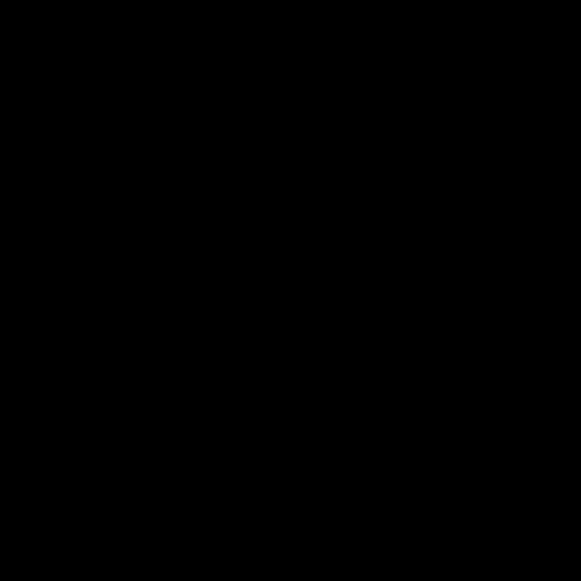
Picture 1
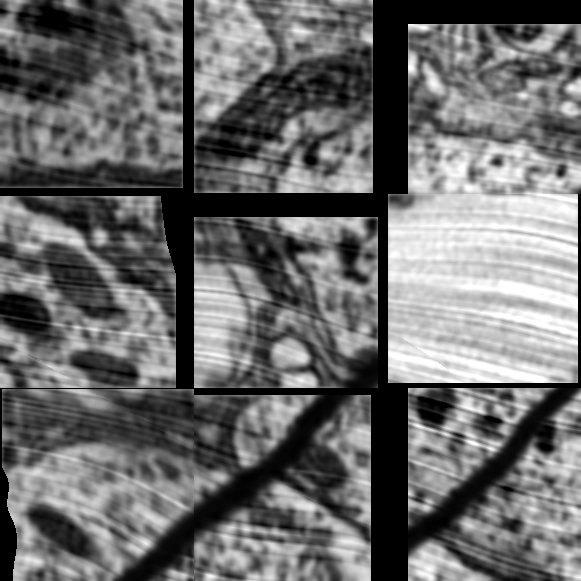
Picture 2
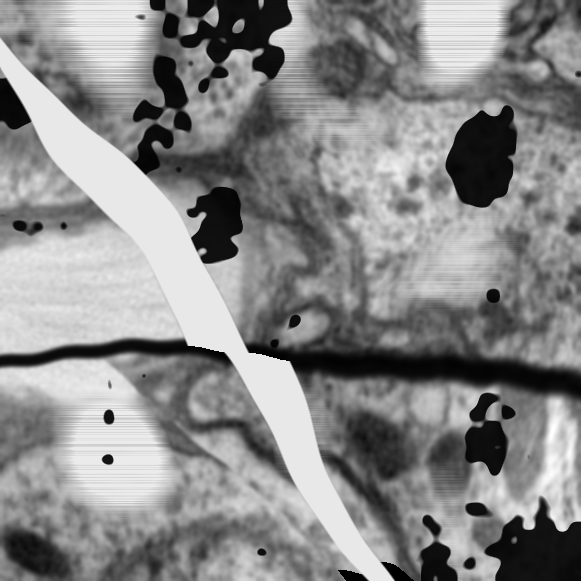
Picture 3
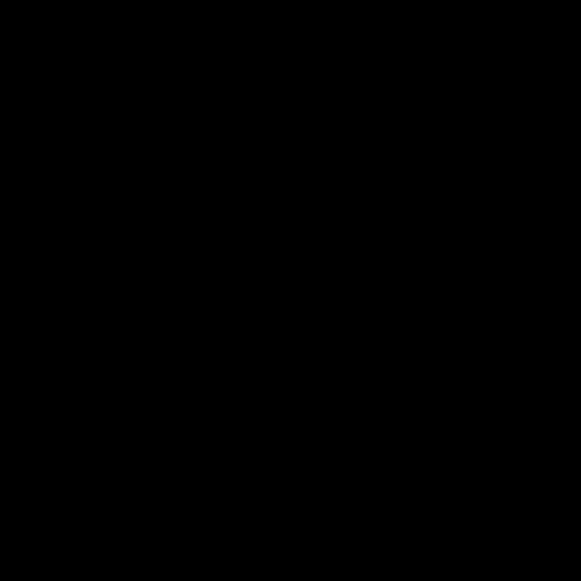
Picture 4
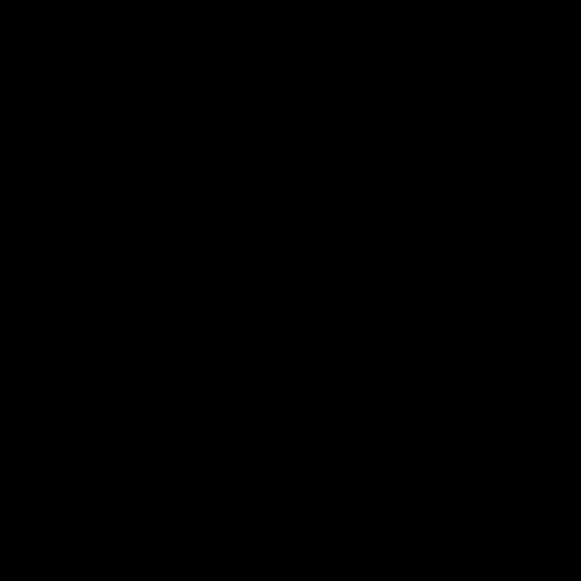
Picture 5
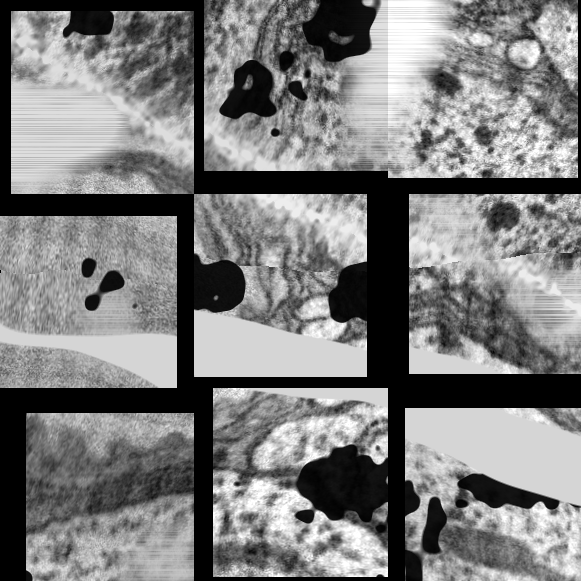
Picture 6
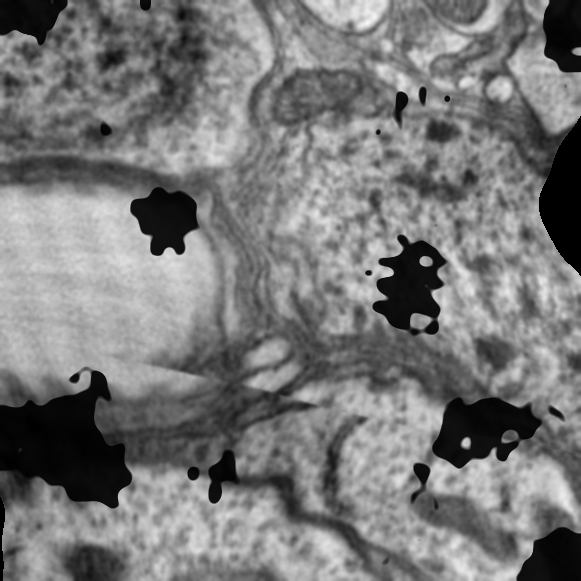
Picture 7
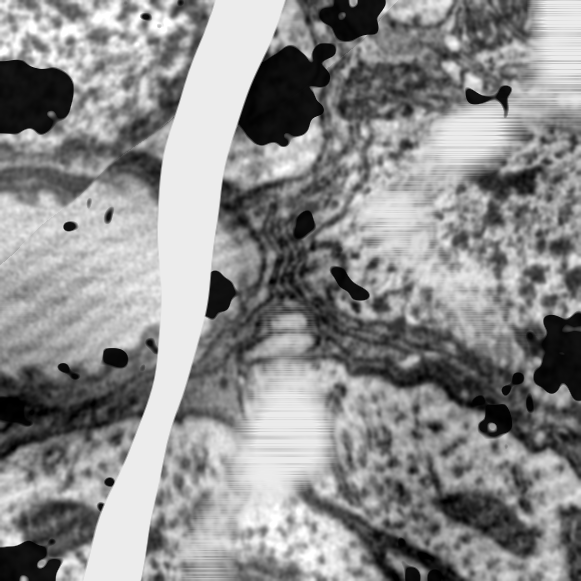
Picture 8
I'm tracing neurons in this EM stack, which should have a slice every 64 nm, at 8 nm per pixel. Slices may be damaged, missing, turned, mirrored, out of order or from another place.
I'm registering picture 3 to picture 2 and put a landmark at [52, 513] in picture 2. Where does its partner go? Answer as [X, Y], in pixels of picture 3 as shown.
[20, 533]

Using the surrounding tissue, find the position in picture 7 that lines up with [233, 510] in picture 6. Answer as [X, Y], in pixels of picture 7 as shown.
[217, 521]

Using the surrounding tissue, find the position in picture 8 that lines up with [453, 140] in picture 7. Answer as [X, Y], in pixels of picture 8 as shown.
[522, 140]

